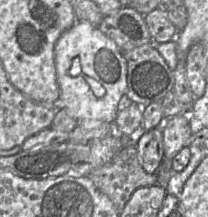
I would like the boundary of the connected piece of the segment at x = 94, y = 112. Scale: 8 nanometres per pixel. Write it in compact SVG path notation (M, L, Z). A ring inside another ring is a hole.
M76 21L57 40L54 47L57 81L60 89L59 107L82 121L115 123L117 114L125 102L127 91L127 63L123 51L99 28L87 21ZM86 77L99 82L106 90L102 98L95 96Z

